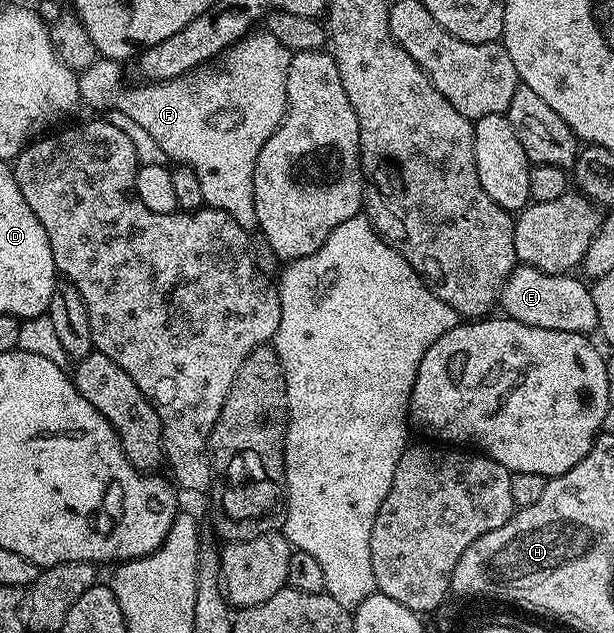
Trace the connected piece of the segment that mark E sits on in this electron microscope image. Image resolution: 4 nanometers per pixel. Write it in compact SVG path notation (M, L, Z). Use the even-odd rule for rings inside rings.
M517 265L500 289L500 308L509 319L532 328L589 335L598 327L596 307L589 285L574 277L569 273L550 275L528 265Z

